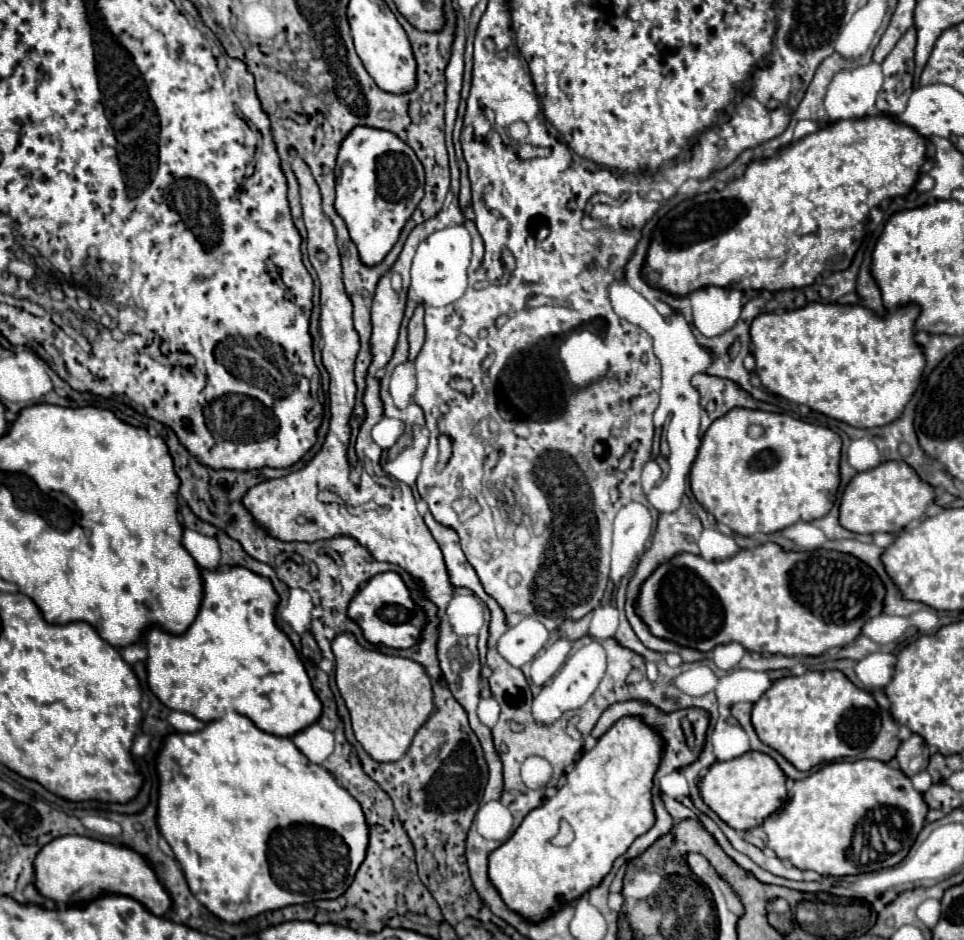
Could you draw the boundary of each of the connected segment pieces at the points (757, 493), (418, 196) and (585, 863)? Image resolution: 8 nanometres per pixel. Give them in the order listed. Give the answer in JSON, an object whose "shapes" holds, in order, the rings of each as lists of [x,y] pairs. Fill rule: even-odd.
{"shapes":[[[[736,407],[736,411],[728,411],[724,419],[716,419],[704,433],[690,471],[690,487],[702,507],[734,533],[744,537],[754,533],[776,533],[794,523],[828,515],[840,487],[840,451],[842,439],[828,427],[812,425],[786,413]]],[[[356,127],[344,139],[336,163],[336,213],[344,219],[350,239],[364,265],[378,265],[424,197],[424,169],[416,153],[390,131]]],[[[622,717],[598,739],[594,749],[580,757],[578,765],[566,775],[566,783],[558,789],[558,793],[546,799],[546,803],[538,809],[530,811],[514,835],[490,855],[488,875],[508,909],[528,915],[528,919],[540,919],[540,915],[548,915],[552,907],[560,907],[560,903],[578,899],[592,887],[600,885],[604,875],[612,869],[614,859],[626,853],[632,841],[644,835],[656,821],[652,803],[652,777],[658,771],[662,751],[664,739],[652,727],[648,727],[642,717]],[[560,819],[566,819],[576,833],[576,839],[568,847],[554,847],[550,843],[558,831]]]]}

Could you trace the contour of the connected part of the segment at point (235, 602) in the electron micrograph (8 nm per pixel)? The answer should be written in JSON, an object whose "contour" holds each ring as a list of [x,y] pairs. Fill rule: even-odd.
{"contour":[[[230,567],[218,571],[202,569],[204,599],[196,621],[184,635],[168,635],[152,627],[144,635],[148,647],[148,685],[154,695],[174,711],[190,713],[196,719],[210,723],[220,721],[228,713],[248,715],[256,727],[280,737],[294,737],[306,727],[314,725],[322,715],[322,703],[312,689],[312,681],[300,661],[288,635],[276,625],[276,607],[280,603],[272,583],[244,567]]]}

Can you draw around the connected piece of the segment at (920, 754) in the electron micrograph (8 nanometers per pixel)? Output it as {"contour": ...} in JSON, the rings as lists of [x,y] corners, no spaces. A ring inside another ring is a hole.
{"contour":[[[912,733],[910,739],[902,741],[902,745],[900,745],[898,753],[896,753],[896,759],[898,759],[900,769],[909,777],[923,770],[928,763],[928,758],[925,757],[925,751],[926,743],[924,743],[924,739],[920,735]]]}

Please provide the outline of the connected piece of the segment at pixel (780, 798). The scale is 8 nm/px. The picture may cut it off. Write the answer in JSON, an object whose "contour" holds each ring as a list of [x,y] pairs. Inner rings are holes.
{"contour":[[[748,751],[732,761],[714,763],[702,779],[700,795],[704,803],[732,829],[746,831],[762,825],[768,815],[784,805],[788,797],[786,775],[770,755],[760,751]]]}

